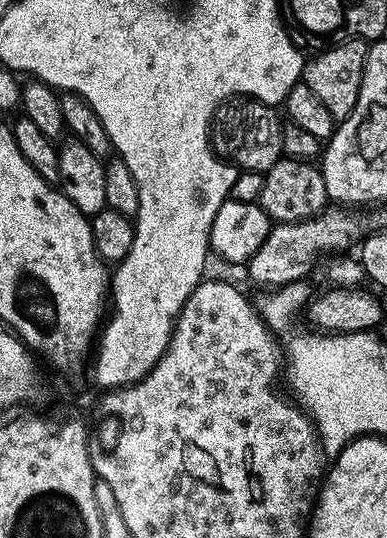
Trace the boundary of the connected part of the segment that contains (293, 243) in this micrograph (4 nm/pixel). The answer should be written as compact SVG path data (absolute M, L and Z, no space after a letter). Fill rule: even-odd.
M326 208L314 218L306 218L303 222L279 222L270 229L267 240L263 240L263 244L259 248L259 252L255 252L255 256L250 258L247 263L249 269L249 278L253 282L258 282L261 286L269 286L265 288L276 288L286 286L292 282L302 281L306 276L313 261L316 260L317 254L332 255L334 252L345 252L349 246L349 241L353 238L353 214L349 208Z

